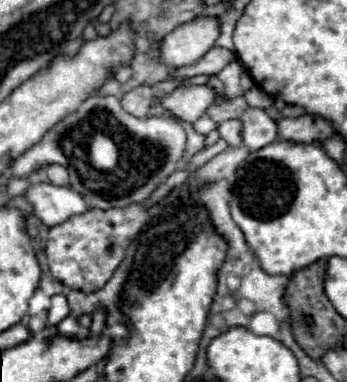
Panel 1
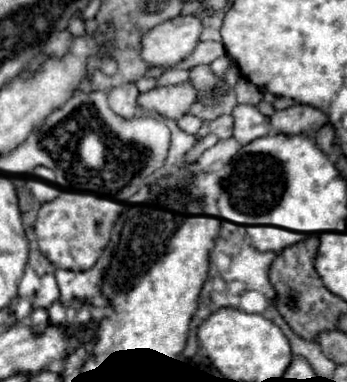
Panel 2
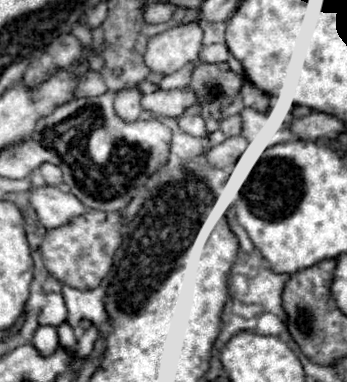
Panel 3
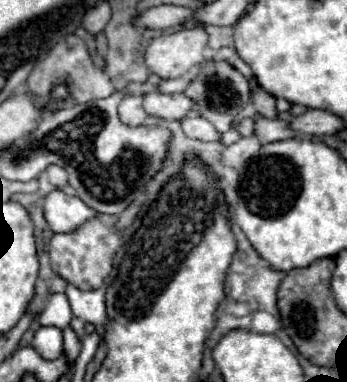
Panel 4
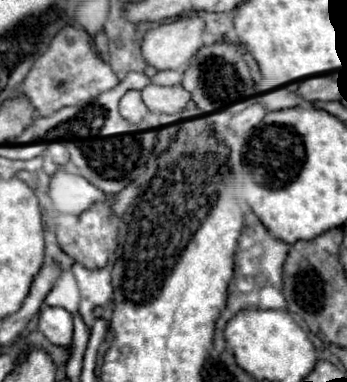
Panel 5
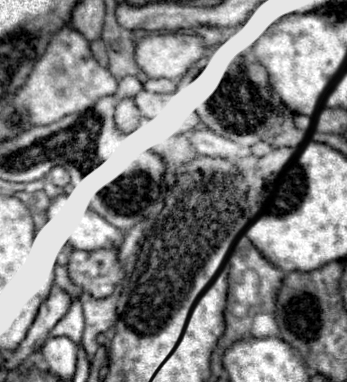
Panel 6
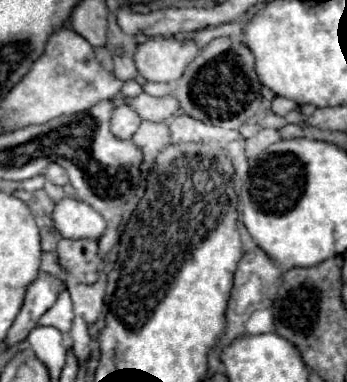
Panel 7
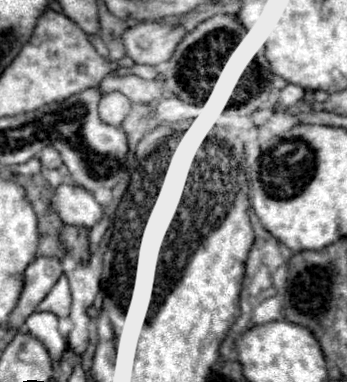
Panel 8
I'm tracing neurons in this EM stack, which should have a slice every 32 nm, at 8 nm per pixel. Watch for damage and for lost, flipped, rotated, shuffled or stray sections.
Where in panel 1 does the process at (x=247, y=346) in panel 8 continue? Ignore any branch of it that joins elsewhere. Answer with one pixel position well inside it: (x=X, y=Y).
(x=255, y=368)

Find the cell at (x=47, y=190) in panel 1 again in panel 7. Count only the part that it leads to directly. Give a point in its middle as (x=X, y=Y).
(x=74, y=219)

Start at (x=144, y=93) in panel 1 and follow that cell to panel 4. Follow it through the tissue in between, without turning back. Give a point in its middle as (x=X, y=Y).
(x=131, y=113)

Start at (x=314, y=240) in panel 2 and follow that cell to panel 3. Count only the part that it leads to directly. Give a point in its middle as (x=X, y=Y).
(x=305, y=297)

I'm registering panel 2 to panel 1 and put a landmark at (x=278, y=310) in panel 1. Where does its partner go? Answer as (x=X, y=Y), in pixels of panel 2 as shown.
(x=267, y=288)

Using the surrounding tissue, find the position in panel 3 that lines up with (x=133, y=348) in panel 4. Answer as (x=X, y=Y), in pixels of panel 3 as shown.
(x=129, y=347)

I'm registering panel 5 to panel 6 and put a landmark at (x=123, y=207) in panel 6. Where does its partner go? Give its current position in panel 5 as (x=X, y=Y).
(x=110, y=171)

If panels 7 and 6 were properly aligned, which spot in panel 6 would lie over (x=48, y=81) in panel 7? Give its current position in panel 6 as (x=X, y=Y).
(x=50, y=82)

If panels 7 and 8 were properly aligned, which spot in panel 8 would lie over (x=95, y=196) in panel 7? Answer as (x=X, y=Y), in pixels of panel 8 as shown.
(x=89, y=179)

